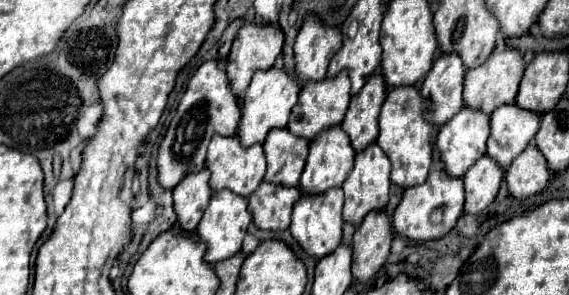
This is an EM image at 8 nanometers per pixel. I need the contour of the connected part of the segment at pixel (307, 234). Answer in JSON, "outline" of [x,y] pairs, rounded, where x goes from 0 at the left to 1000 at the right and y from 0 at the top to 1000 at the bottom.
{"outline":[[[578,637],[568,658],[536,658],[529,651],[529,671],[515,698],[515,746],[511,746],[511,793],[515,807],[536,841],[547,868],[575,868],[599,827],[599,773],[603,773],[603,644],[599,637]]]}

